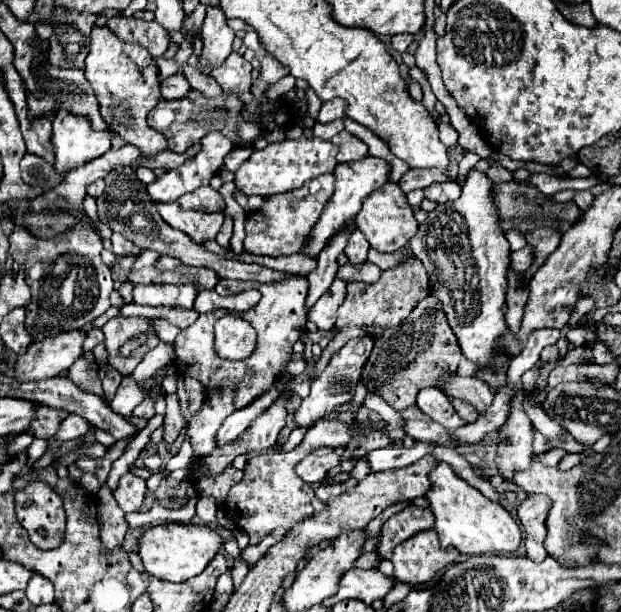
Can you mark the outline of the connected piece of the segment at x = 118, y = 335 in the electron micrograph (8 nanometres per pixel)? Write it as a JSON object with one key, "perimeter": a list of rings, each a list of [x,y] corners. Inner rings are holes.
{"perimeter":[[[116,316],[112,320],[108,320],[102,326],[104,332],[104,346],[108,352],[108,364],[118,370],[122,376],[128,376],[134,372],[134,368],[138,366],[138,362],[144,358],[146,352],[150,352],[152,348],[158,346],[158,336],[150,330],[150,320],[146,318],[124,318],[124,316]],[[142,334],[148,334],[148,340],[136,348],[136,352],[132,352],[130,356],[120,356],[120,346],[128,340],[134,340]]]}

